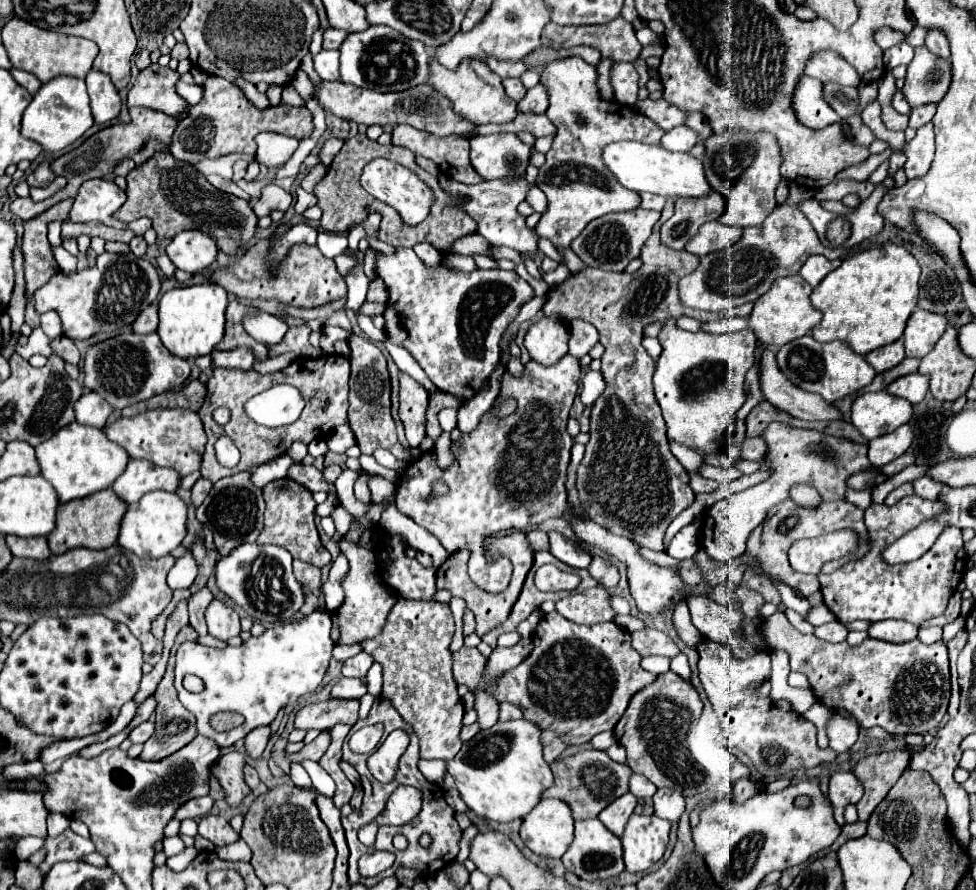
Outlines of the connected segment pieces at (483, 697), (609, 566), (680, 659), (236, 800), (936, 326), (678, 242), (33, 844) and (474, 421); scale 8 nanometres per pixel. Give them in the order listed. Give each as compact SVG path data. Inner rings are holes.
M475 692L475 710L479 714L479 726L481 728L487 728L487 726L493 726L499 718L499 704L495 702L495 698L491 698L491 694L487 692Z
M593 558L591 566L589 566L589 574L605 588L613 588L619 582L617 566L605 558Z
M679 652L679 654L671 660L671 670L673 670L673 672L677 672L681 678L689 680L691 670L689 670L689 664L687 664L687 656L685 656L683 652Z
M239 752L223 754L223 758L213 766L213 774L219 778L219 784L223 786L227 802L231 806L239 806L243 798L251 792L243 780L243 766L245 766L245 754Z
M917 308L907 320L907 328L903 334L905 354L909 358L923 358L935 348L945 328L947 328L947 318L943 314Z
M711 192L707 198L679 198L675 214L661 226L661 242L673 250L683 250L701 224L717 220L723 212L725 202L717 192Z
M33 836L19 838L17 844L15 844L15 858L27 860L33 852L37 852L39 848L43 848L43 842L45 842L45 838L33 838Z
M499 364L495 368L495 372L491 374L489 382L485 384L485 388L475 398L471 398L469 402L465 402L459 408L459 430L461 432L469 434L469 432L473 432L479 426L479 422L483 418L481 414L485 410L489 410L489 406L495 402L495 396L499 394L499 376L503 372L505 372L505 368L503 368L503 364Z

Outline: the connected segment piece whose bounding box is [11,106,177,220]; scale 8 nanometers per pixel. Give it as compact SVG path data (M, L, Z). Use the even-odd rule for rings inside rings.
M133 106L129 108L131 114L131 122L129 124L113 124L109 128L99 130L97 134L93 134L91 138L87 138L77 150L71 150L67 154L63 154L61 158L57 158L55 162L51 162L51 168L55 174L61 174L67 178L67 186L63 190L59 190L57 194L53 194L51 198L47 198L40 202L34 202L31 197L21 198L17 197L15 202L11 202L11 212L15 216L19 216L21 220L31 220L37 218L41 212L49 210L53 204L65 200L65 198L75 198L79 186L85 180L91 178L103 178L107 174L113 172L113 168L123 160L129 158L133 152L137 152L141 148L141 144L145 142L145 138L153 138L157 142L161 142L163 146L169 146L171 142L171 134L177 126L177 120L171 116L163 116L163 112L151 110L151 108L141 108L141 106Z

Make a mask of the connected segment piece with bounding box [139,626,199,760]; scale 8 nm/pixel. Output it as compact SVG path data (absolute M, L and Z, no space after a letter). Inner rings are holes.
M185 626L181 628L181 632L177 634L177 640L175 640L175 646L171 650L171 658L169 658L169 664L167 664L167 670L165 670L165 676L163 680L159 682L157 690L155 690L155 700L157 700L157 708L155 708L155 734L145 742L143 746L143 752L139 754L139 758L143 760L159 760L159 758L165 758L167 754L173 754L175 750L183 748L187 742L191 742L195 736L197 736L197 730L195 730L195 716L191 712L187 712L187 708L179 702L177 698L177 690L173 686L173 664L175 664L175 648L181 644L181 642L187 642L187 640L197 640L199 636L195 634L195 630L191 630L191 626Z

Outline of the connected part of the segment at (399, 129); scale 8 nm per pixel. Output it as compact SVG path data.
M399 124L393 130L393 144L433 160L443 174L455 178L457 182L477 184L483 180L479 174L475 174L475 170L471 170L469 140L465 138L439 138Z

